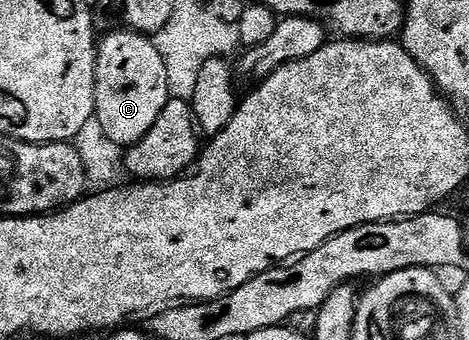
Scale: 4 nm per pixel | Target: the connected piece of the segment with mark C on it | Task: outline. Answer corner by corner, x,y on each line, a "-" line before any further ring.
112,29
108,36
101,38
96,52
96,113
95,119
102,121
102,129
110,141
114,141
122,149
127,149
146,133
158,121
158,113
168,103
170,96
167,89
166,67
159,55
155,42
147,35
127,29

